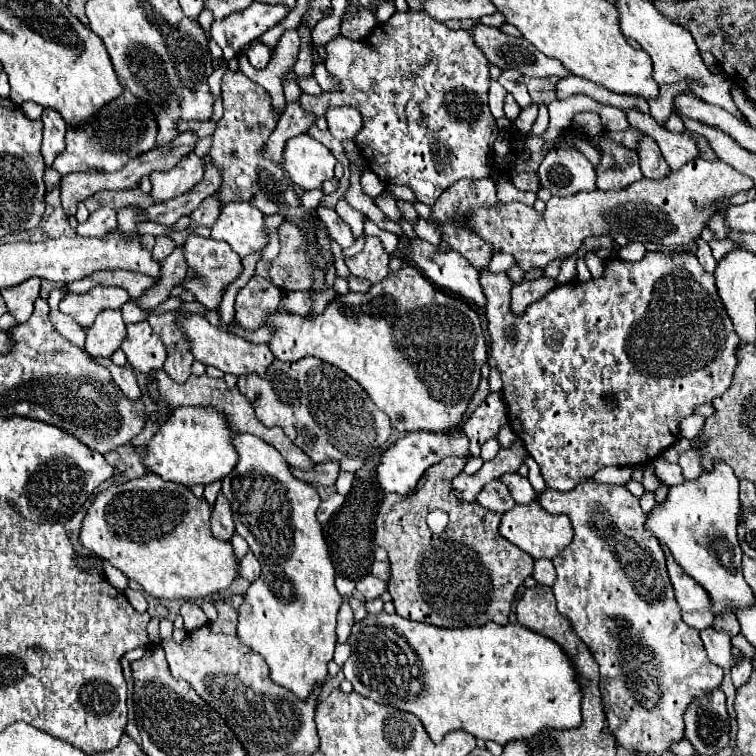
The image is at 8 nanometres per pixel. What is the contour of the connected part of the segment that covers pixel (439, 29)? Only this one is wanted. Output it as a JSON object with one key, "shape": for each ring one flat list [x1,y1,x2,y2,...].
{"shape":[[395,12,387,22,377,24,363,40,347,40,345,36,337,36,331,42,325,44,327,48,327,60,325,60,325,68,331,74,331,78,335,78,339,82,339,90,329,90,329,92,321,92,319,96,311,96,311,94,301,94,301,104,303,108,307,108,309,112,315,112,315,116,323,116,325,110,329,106,353,106,361,112,363,116,363,128,357,132,355,136,355,144,359,146,363,158,365,158,365,166,375,172,379,176,379,180,383,184,401,184,401,186,409,186,417,200,423,204,433,206,435,200,441,196,441,192,445,188,449,188,451,184,455,184,461,178,485,178,491,172,491,162,493,162,493,142,497,138,497,124,495,118,489,112,487,106,487,92,489,92,489,62,483,56,483,52,475,46,473,38,469,32,465,30,449,30,443,22,437,22,433,18,429,18,425,12]]}

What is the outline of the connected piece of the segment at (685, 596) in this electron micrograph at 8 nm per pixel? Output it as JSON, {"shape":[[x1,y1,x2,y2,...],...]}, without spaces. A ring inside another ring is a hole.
{"shape":[[667,556,667,570,669,570,669,578,675,588,675,598,681,606,681,610,685,610,685,612,711,610,713,602,711,602,709,594,705,592,705,588,701,584,697,584,691,576,687,576,679,568,679,564,675,564,673,556]]}

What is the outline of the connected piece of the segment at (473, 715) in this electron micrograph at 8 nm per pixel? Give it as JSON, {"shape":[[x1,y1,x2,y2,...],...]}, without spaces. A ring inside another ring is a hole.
{"shape":[[381,612,379,616,367,616,361,622,355,622,351,636,349,636,349,644,351,644,351,658,343,664,343,674,347,676,347,680,353,684,353,690,359,692,365,698,375,700,377,704,387,704,387,706,395,706,399,710,407,710,411,714,415,714,421,724,425,726,429,738,433,742,441,742,445,738,445,734,449,734,451,730,465,730,469,734,473,734,479,740,495,740,497,744,507,744,511,740,523,740,523,738,531,738,543,730,563,730,563,728,577,728,581,724,581,700,583,700,583,688,579,684,579,676,577,670,573,668,573,662,569,660,567,652,563,652,563,648,559,644,555,644,551,638,537,634,521,624,505,624,499,626,495,622,487,622,481,628,439,628,439,626,431,626,431,624,421,624,421,622,413,622,407,618,401,618,397,614,389,616,385,612]]}

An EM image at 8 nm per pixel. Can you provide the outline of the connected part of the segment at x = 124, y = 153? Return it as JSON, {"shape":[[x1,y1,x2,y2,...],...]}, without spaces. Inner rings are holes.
{"shape":[[123,88,123,94,105,104,91,120,67,128,67,148,55,158,53,168,61,176,71,172,119,172,129,160,157,146,157,130,157,120,151,108,133,96,129,88]]}

